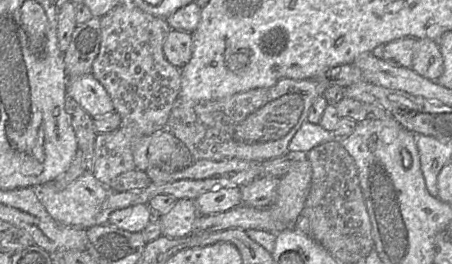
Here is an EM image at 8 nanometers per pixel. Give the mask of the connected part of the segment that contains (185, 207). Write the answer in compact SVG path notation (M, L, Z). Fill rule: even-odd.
M178 199L173 207L159 217L163 236L182 238L193 232L196 220L201 216L193 199Z

